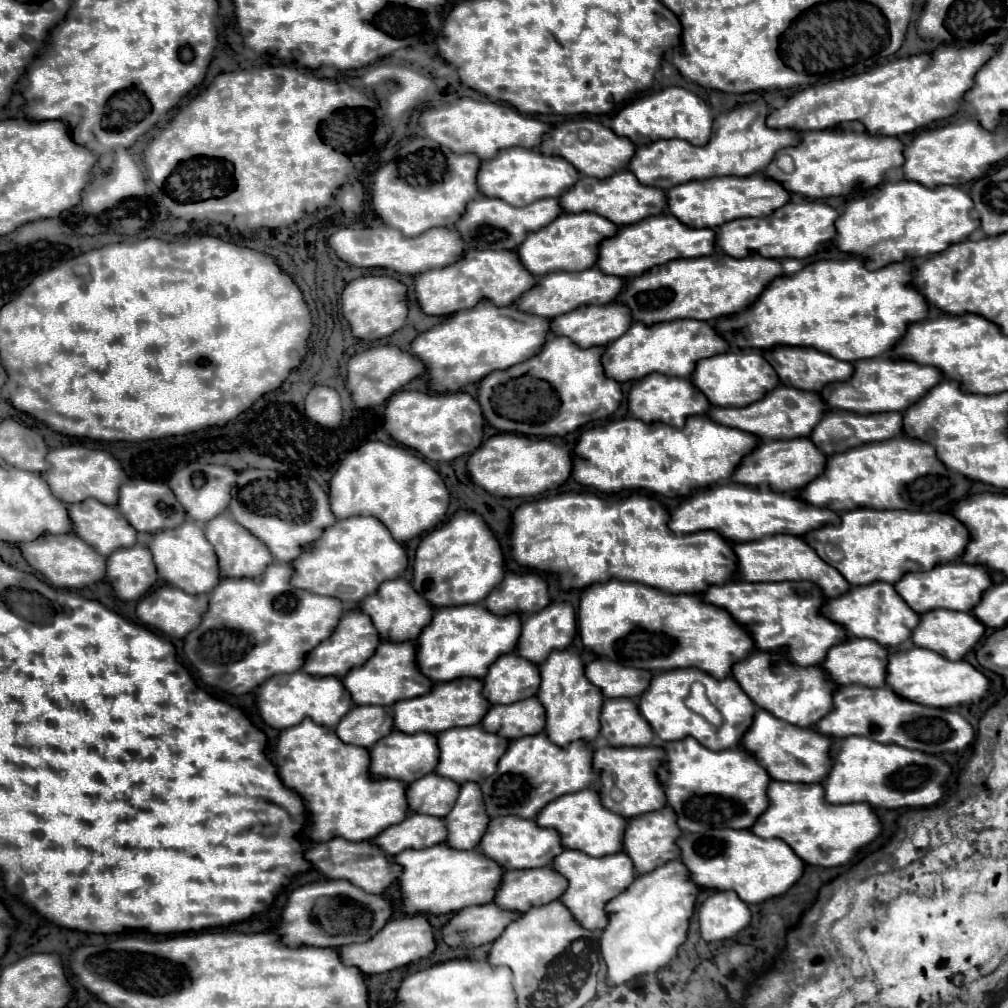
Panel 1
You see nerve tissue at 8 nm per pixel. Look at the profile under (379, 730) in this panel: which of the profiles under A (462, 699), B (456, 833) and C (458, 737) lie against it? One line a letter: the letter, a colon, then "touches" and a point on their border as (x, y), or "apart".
A: touches (392, 716)
B: apart
C: apart

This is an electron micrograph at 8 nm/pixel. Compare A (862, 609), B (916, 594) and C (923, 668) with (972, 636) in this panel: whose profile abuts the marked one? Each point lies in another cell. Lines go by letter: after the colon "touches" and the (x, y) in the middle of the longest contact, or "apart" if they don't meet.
A: touches (913, 628)
B: touches (947, 609)
C: touches (936, 652)

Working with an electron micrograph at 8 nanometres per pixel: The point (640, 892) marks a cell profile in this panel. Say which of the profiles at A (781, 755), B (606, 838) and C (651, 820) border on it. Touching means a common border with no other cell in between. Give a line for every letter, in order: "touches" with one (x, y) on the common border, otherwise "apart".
A: apart
B: apart
C: touches (659, 866)

